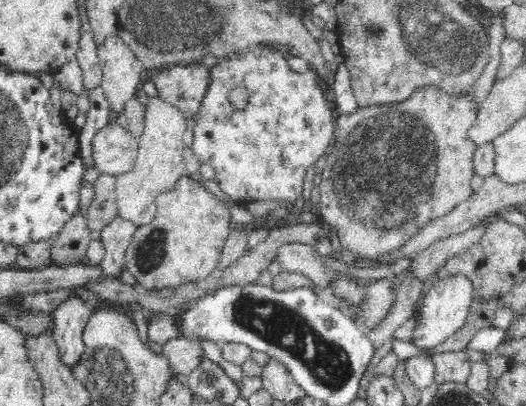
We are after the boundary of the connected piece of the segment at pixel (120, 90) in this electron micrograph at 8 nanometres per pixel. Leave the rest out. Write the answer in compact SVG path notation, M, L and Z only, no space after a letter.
M106 34L104 40L96 44L96 55L98 55L98 65L102 69L101 90L104 99L108 101L112 111L120 112L124 104L134 98L137 92L140 72L144 69L143 63L127 43L116 34Z

